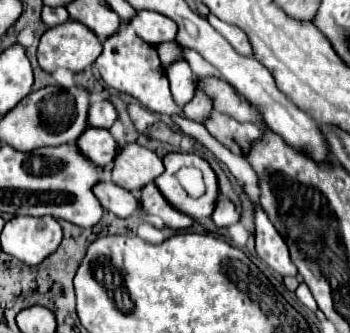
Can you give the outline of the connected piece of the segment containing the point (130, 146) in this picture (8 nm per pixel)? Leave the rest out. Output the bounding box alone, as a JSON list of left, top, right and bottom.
[112,143,164,191]

